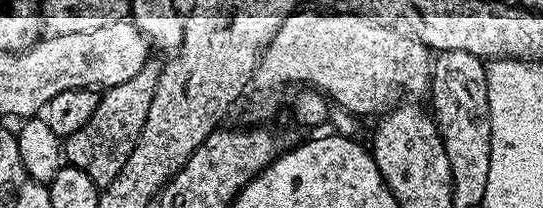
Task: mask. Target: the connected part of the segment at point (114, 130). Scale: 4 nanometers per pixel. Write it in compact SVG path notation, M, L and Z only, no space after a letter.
M147 63L143 66L143 70L139 70L139 74L135 74L135 78L114 88L104 89L100 93L95 114L91 114L91 118L87 118L87 126L79 126L79 130L75 130L75 134L64 137L64 159L72 167L83 170L83 174L87 174L87 178L91 178L91 182L95 182L98 189L109 185L119 174L119 170L123 170L123 162L127 162L127 158L131 158L131 150L135 150L135 142L139 142L143 122L147 122L147 110L151 110L151 98L155 98L155 86L159 86L161 69L160 63Z

